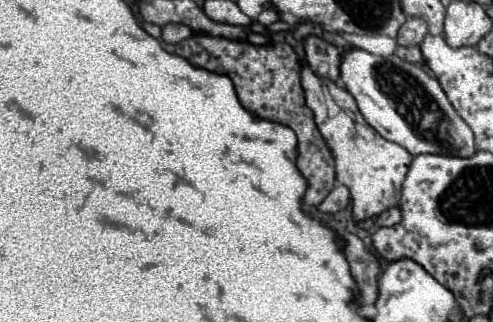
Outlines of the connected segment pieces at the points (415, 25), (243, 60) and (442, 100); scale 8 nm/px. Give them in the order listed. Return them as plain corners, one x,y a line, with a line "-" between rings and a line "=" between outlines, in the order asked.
408,18
398,32
396,42
400,46
418,46
428,34
428,24
422,18
=
192,34
190,38
178,42
174,46
174,52
178,56
184,56
196,68
228,76
234,82
240,104
256,118
284,124
296,132
298,136
296,168
308,180
304,204
318,206
326,198
326,194
334,188
336,172
334,172
334,158
314,124
312,112
304,104
304,92
300,86
300,62
296,52
286,42
276,42
272,46
254,46
246,40
212,38
204,34
=
348,48
342,54
340,80
346,86
346,90
356,98
364,120
380,136
400,144
412,156
430,152
430,154
448,154
448,156
466,158
474,154
472,130
446,100
446,94
440,88
438,80
430,78
422,68
394,54
382,58
360,48

